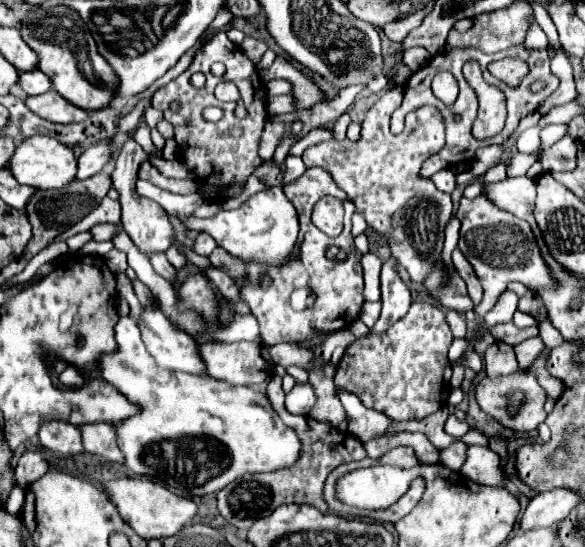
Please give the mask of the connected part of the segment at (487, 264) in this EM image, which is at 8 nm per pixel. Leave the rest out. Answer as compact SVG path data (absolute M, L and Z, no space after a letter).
M480 195L476 199L462 197L456 217L462 223L458 249L472 263L476 277L484 289L480 305L474 307L476 315L484 317L494 307L496 297L506 289L510 281L520 281L528 289L558 289L558 283L552 279L552 273L542 259L540 247L528 221L496 207L486 195Z

